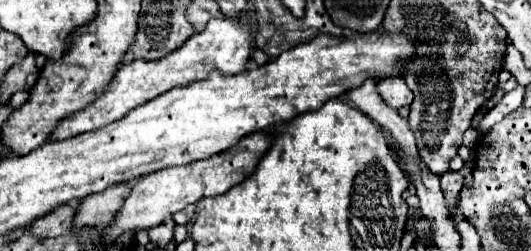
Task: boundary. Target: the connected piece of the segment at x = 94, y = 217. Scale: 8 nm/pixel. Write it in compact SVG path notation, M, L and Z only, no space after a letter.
M116 184L80 200L72 228L108 228L116 218L116 212L120 212L122 202L128 198L130 188L130 184Z

